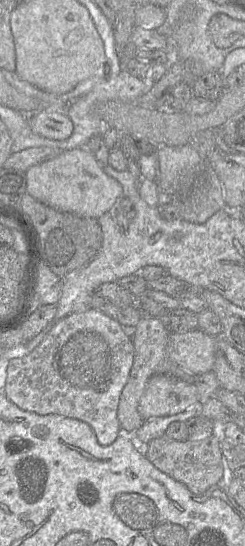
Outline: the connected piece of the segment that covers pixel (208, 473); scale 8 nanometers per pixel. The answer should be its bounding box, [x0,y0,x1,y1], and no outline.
[145,435,225,495]

